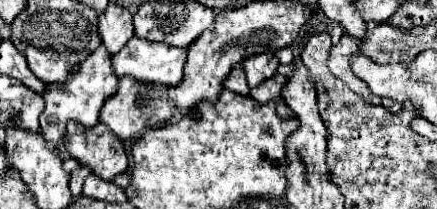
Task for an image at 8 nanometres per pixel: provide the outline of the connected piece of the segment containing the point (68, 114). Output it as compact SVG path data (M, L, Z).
M103 45L97 47L97 51L93 51L83 63L77 63L77 67L73 67L67 75L67 79L63 83L51 83L45 87L43 91L43 99L45 99L45 111L39 117L41 123L41 135L45 139L45 145L49 149L57 149L59 141L65 135L65 125L69 121L77 121L83 127L95 127L99 123L99 109L103 107L105 99L109 95L113 95L113 91L117 91L117 75L113 73L111 67L111 55L105 51Z

